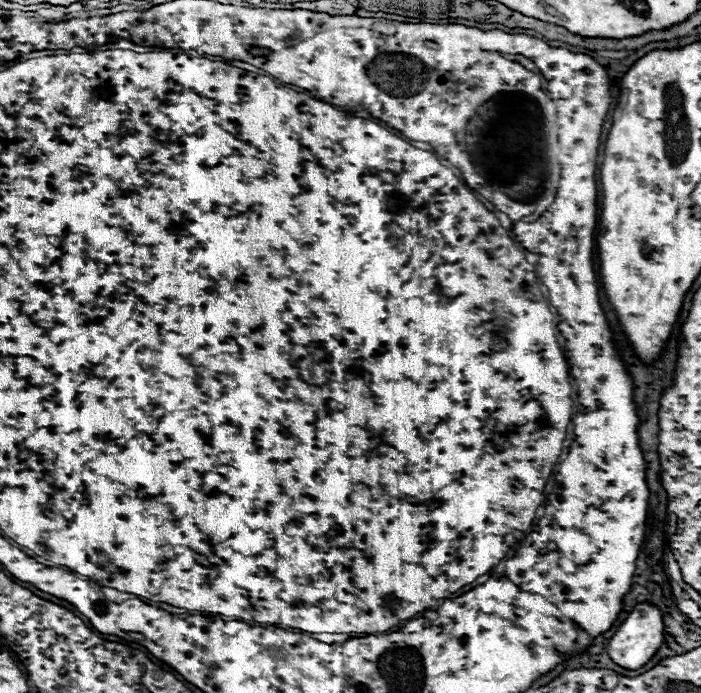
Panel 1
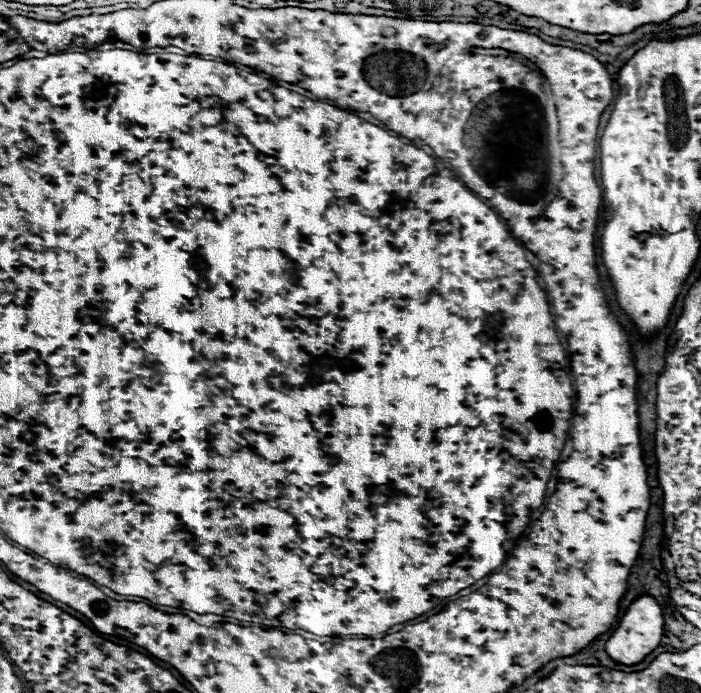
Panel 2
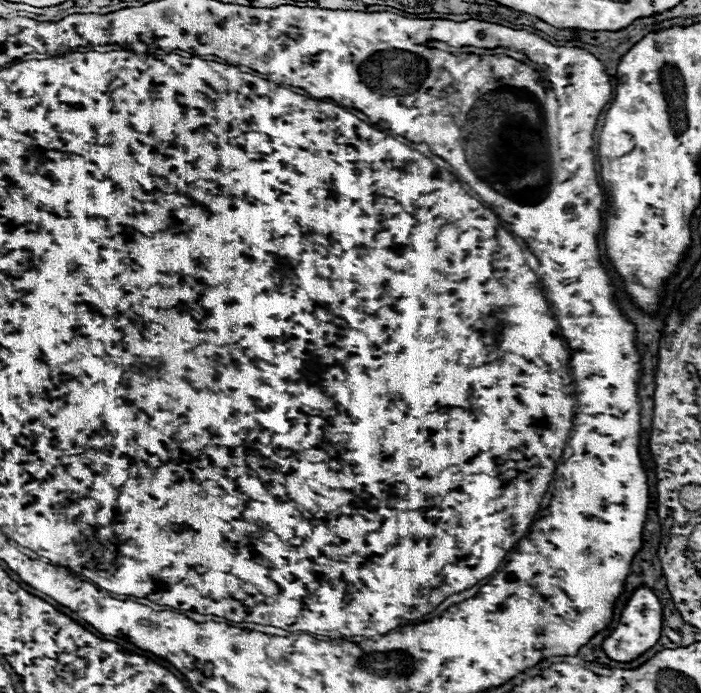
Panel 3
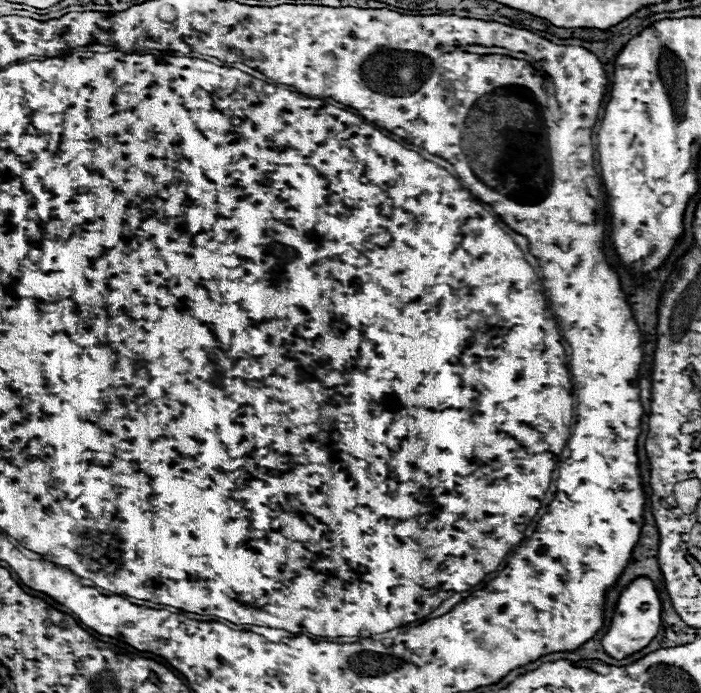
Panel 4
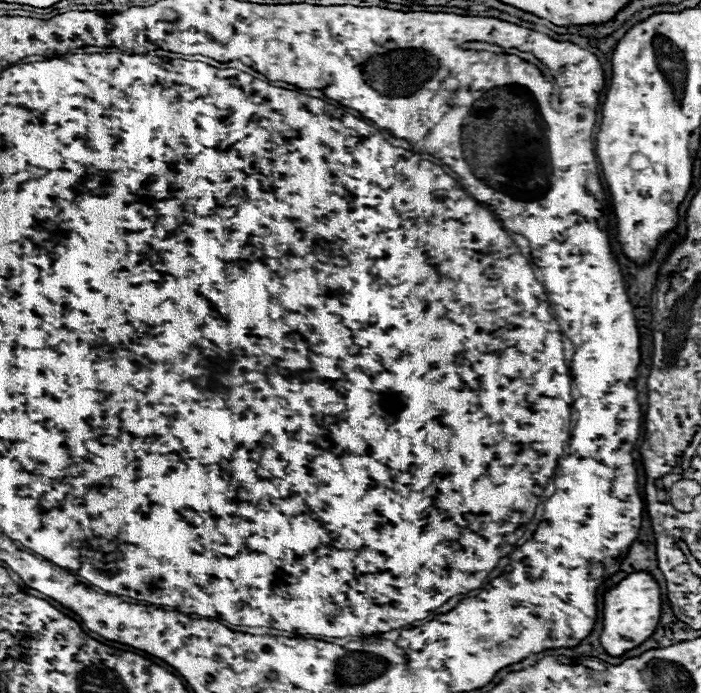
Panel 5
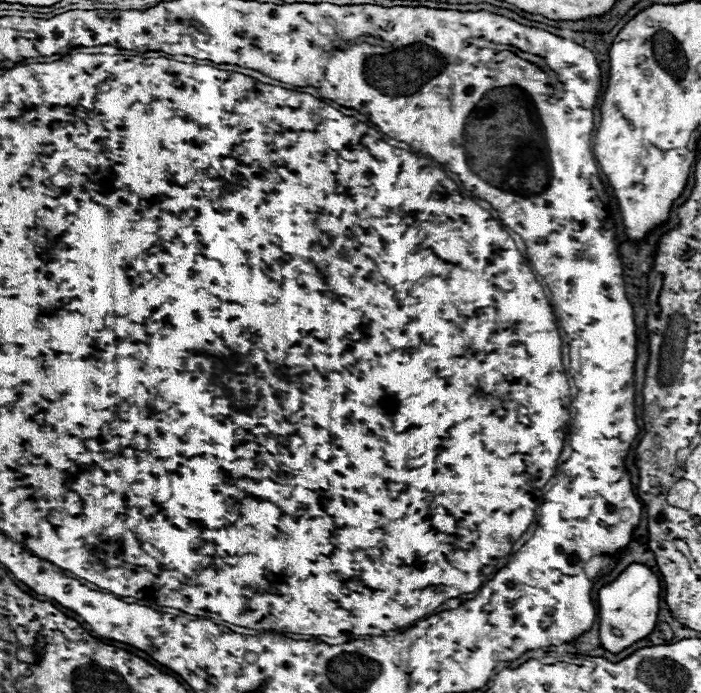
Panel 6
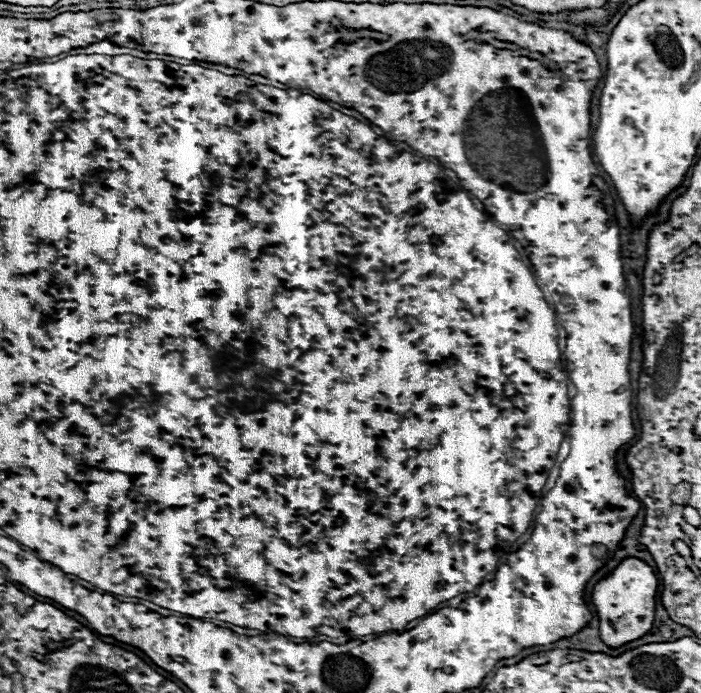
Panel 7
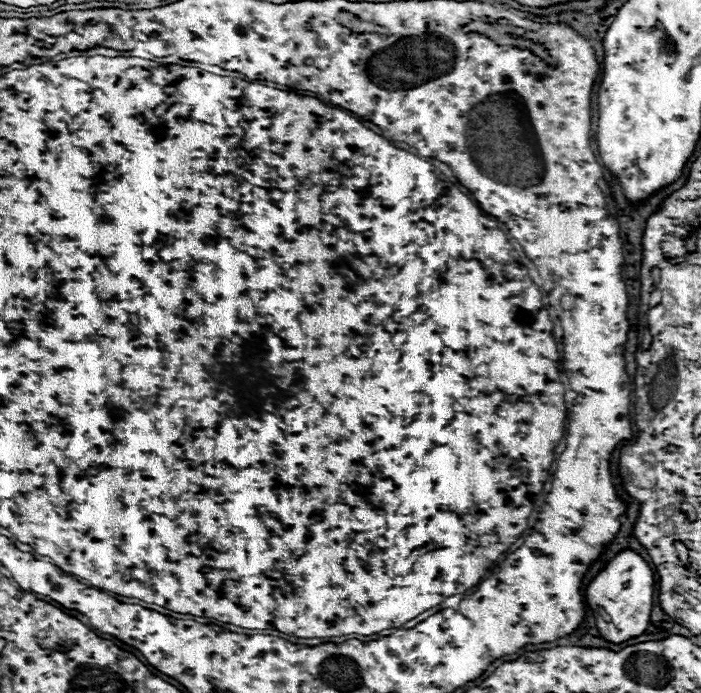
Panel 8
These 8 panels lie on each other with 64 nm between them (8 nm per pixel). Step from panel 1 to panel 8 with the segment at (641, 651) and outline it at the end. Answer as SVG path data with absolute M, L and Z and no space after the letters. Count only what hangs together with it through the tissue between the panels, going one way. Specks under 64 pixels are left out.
M632 550L620 552L608 566L596 574L596 578L588 584L586 600L590 606L600 606L612 622L596 622L600 636L608 642L620 644L630 638L636 638L646 632L650 624L652 612L652 596L654 596L654 572L648 562Z

